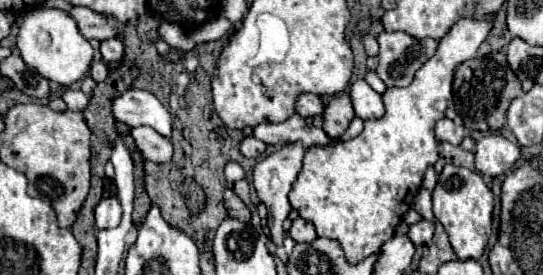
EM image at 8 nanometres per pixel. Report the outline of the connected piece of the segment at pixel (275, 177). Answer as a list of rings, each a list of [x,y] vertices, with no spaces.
[[[288,143],[288,145],[282,145],[282,149],[278,149],[276,153],[258,161],[258,165],[254,167],[254,187],[258,191],[260,201],[268,209],[268,227],[270,227],[270,233],[272,233],[272,243],[276,247],[282,247],[282,241],[284,241],[282,223],[292,211],[292,205],[288,201],[288,193],[290,193],[298,173],[302,171],[302,159],[304,159],[302,143]]]

